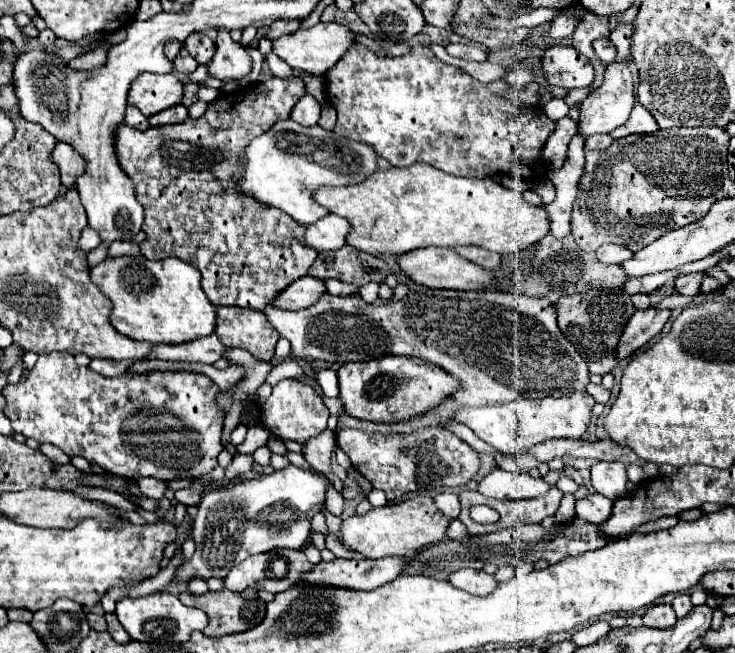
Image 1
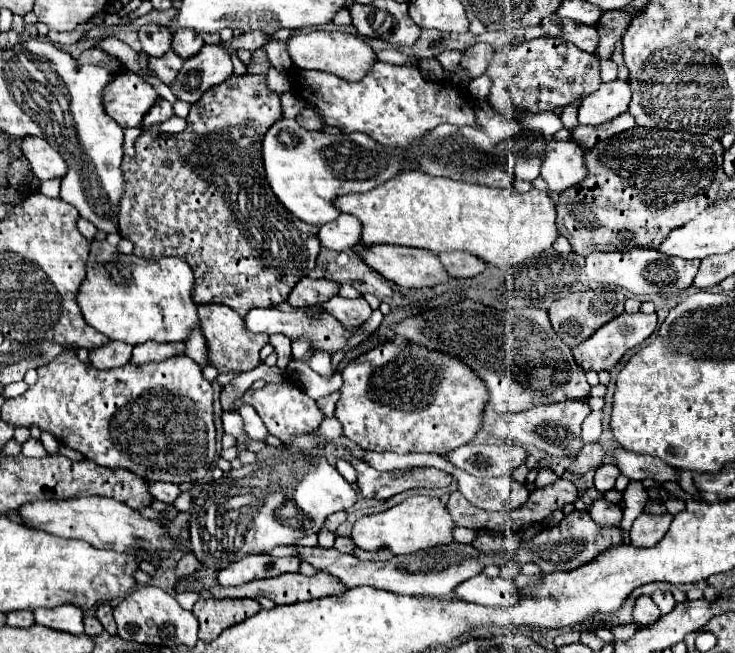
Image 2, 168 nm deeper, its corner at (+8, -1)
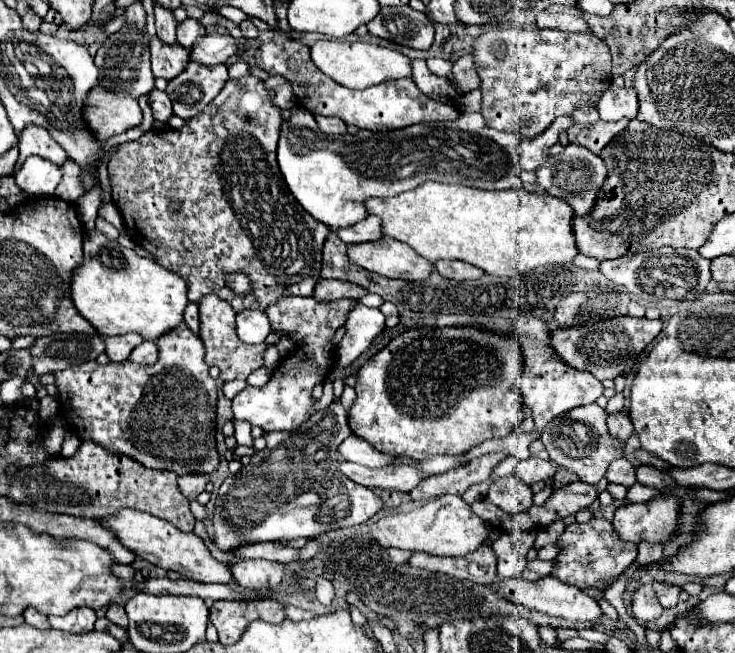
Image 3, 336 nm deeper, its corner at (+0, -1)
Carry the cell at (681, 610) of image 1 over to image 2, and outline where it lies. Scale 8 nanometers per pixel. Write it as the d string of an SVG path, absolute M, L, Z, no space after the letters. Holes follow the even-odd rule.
M656 590L656 592L652 594L652 600L656 602L656 606L660 608L662 614L668 614L668 612L676 606L676 602L674 602L670 590Z

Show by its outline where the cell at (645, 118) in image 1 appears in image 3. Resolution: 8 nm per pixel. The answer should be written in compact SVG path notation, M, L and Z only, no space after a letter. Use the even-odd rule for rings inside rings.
M624 118L617 122L604 122L598 120L596 124L574 124L568 130L568 140L580 146L586 146L594 154L600 154L600 150L629 124L630 120Z

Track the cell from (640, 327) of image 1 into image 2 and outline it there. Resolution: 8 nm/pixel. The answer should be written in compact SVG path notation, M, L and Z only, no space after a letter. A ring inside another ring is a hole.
M636 312L636 314L620 314L614 320L606 322L604 326L600 326L588 340L584 340L578 346L572 346L572 354L576 364L588 372L602 372L602 370L612 370L618 360L634 346L638 346L640 342L644 342L656 328L656 314L644 314L644 312Z

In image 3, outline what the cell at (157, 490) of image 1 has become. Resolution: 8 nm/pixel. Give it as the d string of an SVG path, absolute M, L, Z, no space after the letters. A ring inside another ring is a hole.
M188 474L188 476L182 476L178 480L178 488L180 492L188 498L188 500L194 500L200 492L204 492L204 486L210 478L208 476L200 476L200 474Z

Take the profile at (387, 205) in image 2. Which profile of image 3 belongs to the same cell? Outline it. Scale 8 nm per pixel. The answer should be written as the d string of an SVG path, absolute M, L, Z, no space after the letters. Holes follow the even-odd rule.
M430 180L424 182L422 186L416 186L414 190L402 192L392 198L368 198L366 210L368 214L374 214L382 220L384 236L390 236L394 240L412 246L426 260L430 262L438 262L442 258L466 260L494 276L512 278L526 270L534 270L538 266L566 264L572 262L572 258L578 254L570 226L574 210L566 202L546 192L526 192L524 188L488 192L460 184L440 184Z

